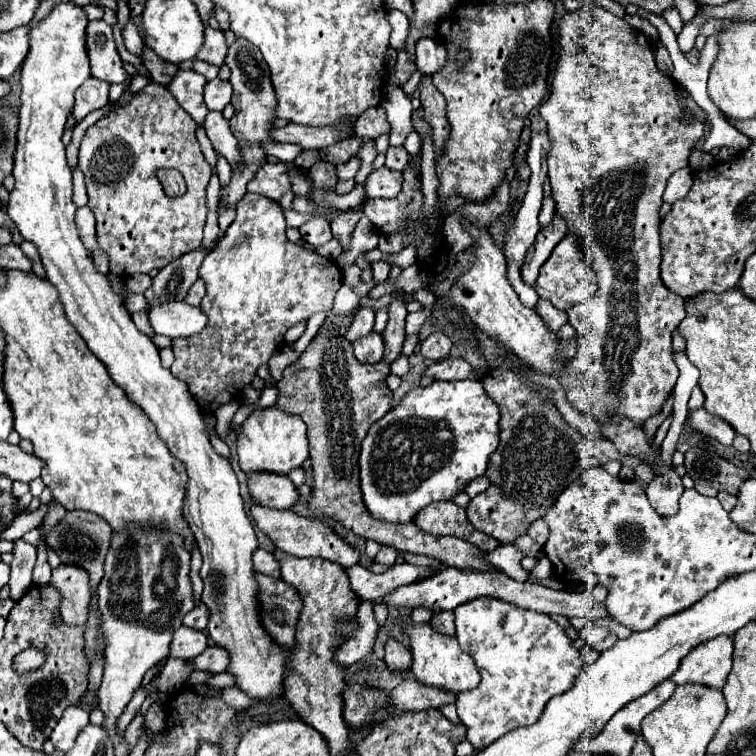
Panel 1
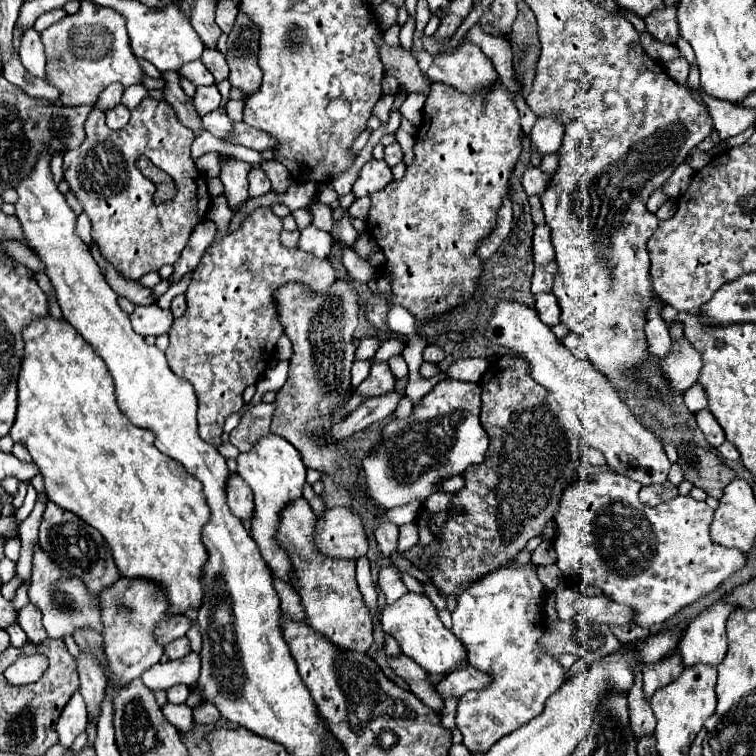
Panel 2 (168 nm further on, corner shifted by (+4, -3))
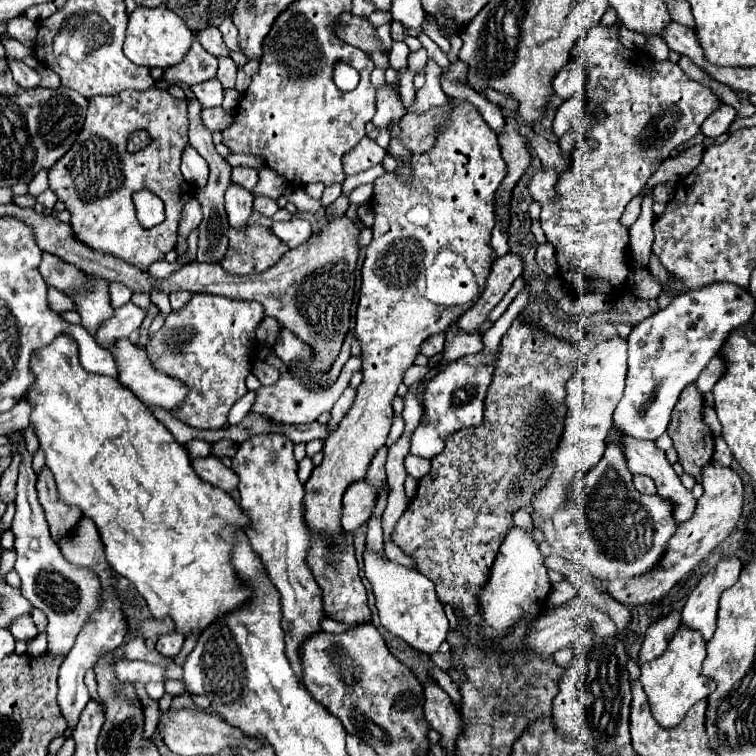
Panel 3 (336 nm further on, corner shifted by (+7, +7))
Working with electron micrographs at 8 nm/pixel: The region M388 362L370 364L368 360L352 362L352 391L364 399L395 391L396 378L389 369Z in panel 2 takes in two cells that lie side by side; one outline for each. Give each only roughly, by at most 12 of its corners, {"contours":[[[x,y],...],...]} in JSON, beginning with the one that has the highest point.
{"contours":[[[368,360],[352,362],[352,390],[358,388],[371,369]],[[387,363],[372,364],[352,391],[364,399],[395,391]]]}

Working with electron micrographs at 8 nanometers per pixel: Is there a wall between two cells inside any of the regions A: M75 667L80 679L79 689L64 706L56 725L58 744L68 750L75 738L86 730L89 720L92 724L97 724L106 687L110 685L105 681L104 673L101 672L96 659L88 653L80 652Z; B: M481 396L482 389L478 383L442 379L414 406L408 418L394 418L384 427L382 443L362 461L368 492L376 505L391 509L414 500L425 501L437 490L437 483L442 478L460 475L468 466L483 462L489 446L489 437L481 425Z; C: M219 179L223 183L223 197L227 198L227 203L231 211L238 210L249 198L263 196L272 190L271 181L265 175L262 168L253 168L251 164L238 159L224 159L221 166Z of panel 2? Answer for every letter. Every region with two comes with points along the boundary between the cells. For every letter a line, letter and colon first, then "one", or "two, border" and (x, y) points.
A: two, border (78, 690), (84, 699), (89, 719)
B: one
C: two, border (251, 166), (246, 175), (247, 191), (250, 197)

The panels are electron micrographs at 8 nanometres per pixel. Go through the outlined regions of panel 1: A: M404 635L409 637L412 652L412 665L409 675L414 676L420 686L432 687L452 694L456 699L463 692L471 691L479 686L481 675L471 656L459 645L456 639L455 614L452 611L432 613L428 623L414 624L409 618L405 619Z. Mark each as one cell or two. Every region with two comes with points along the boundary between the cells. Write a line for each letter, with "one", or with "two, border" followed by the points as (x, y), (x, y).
A: two, border (428, 621), (440, 633), (446, 634), (449, 637), (455, 637)

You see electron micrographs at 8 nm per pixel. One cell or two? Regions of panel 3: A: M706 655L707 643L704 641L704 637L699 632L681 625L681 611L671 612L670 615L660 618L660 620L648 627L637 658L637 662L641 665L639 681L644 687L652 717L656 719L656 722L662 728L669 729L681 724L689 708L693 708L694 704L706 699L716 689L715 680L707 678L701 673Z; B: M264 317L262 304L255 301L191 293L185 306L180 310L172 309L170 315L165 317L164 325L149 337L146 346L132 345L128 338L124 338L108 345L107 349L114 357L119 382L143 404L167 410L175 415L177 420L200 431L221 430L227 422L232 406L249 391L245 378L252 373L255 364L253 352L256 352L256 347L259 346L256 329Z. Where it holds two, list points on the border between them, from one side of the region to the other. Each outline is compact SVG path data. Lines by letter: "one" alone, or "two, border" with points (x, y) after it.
A: two, border (681, 625), (669, 640), (663, 652), (641, 665)
B: two, border (145, 346), (149, 359), (159, 369), (181, 380), (188, 387), (187, 397), (174, 414)

